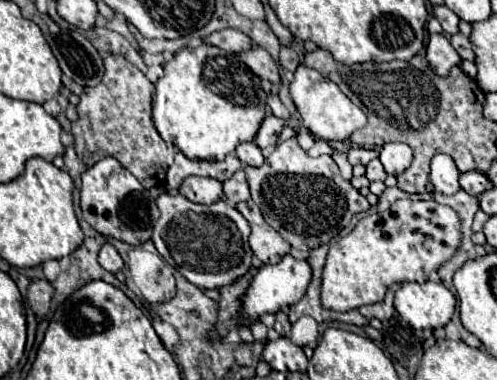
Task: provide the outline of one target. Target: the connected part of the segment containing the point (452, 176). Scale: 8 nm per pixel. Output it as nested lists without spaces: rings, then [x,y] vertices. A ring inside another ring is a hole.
[[[434,155],[432,171],[430,171],[430,183],[432,183],[436,193],[454,195],[460,189],[458,175],[460,173],[448,155]]]

